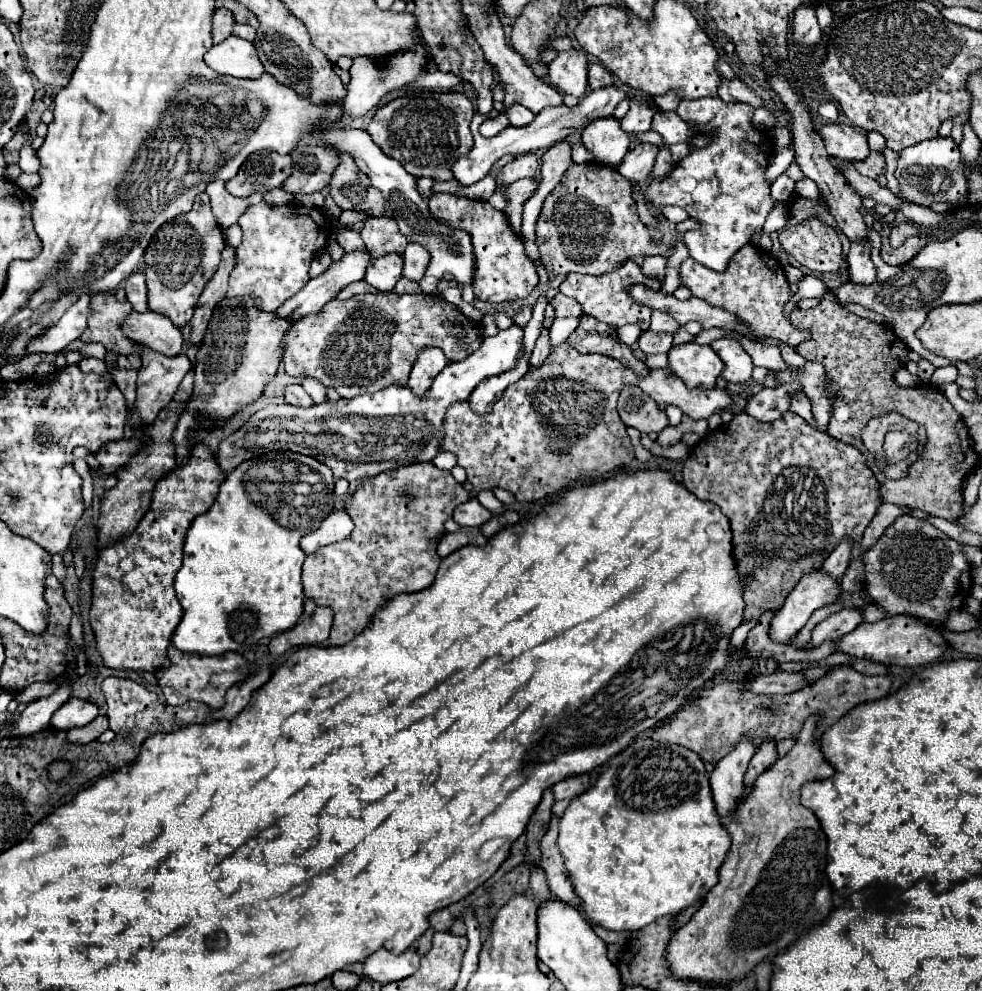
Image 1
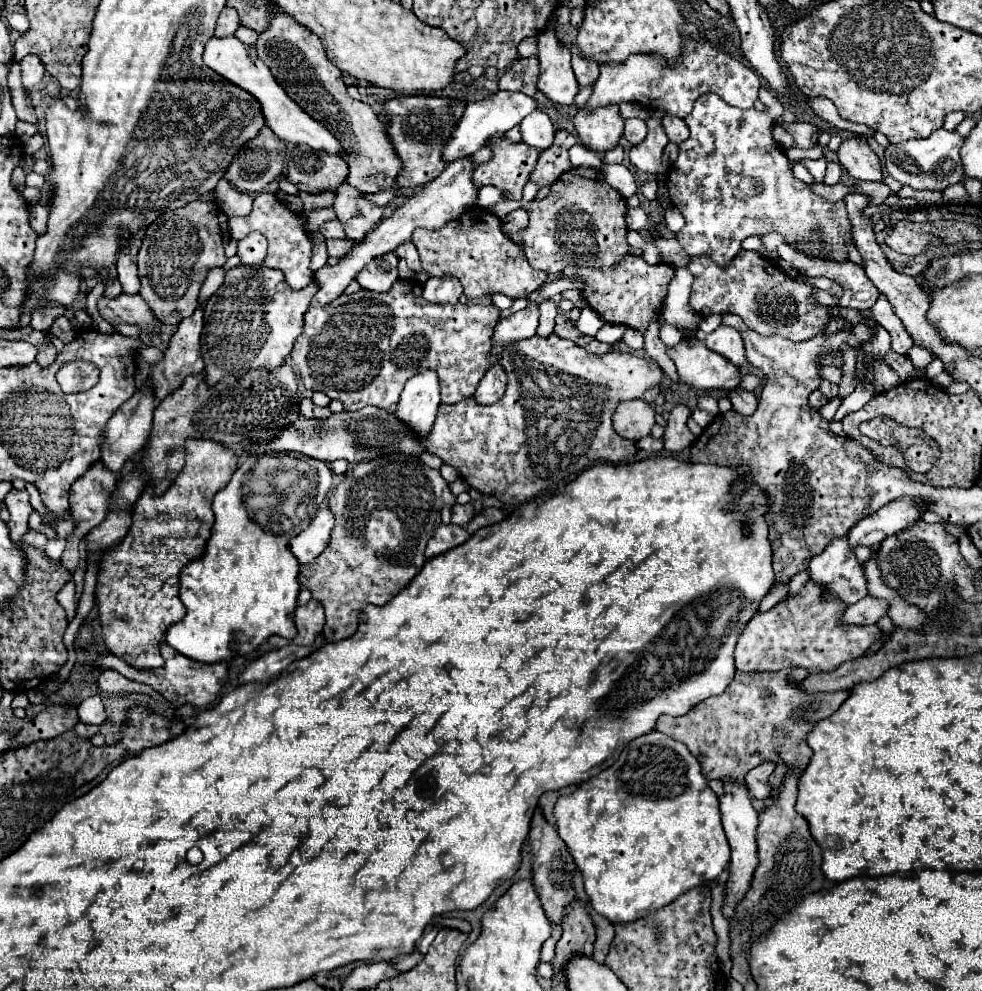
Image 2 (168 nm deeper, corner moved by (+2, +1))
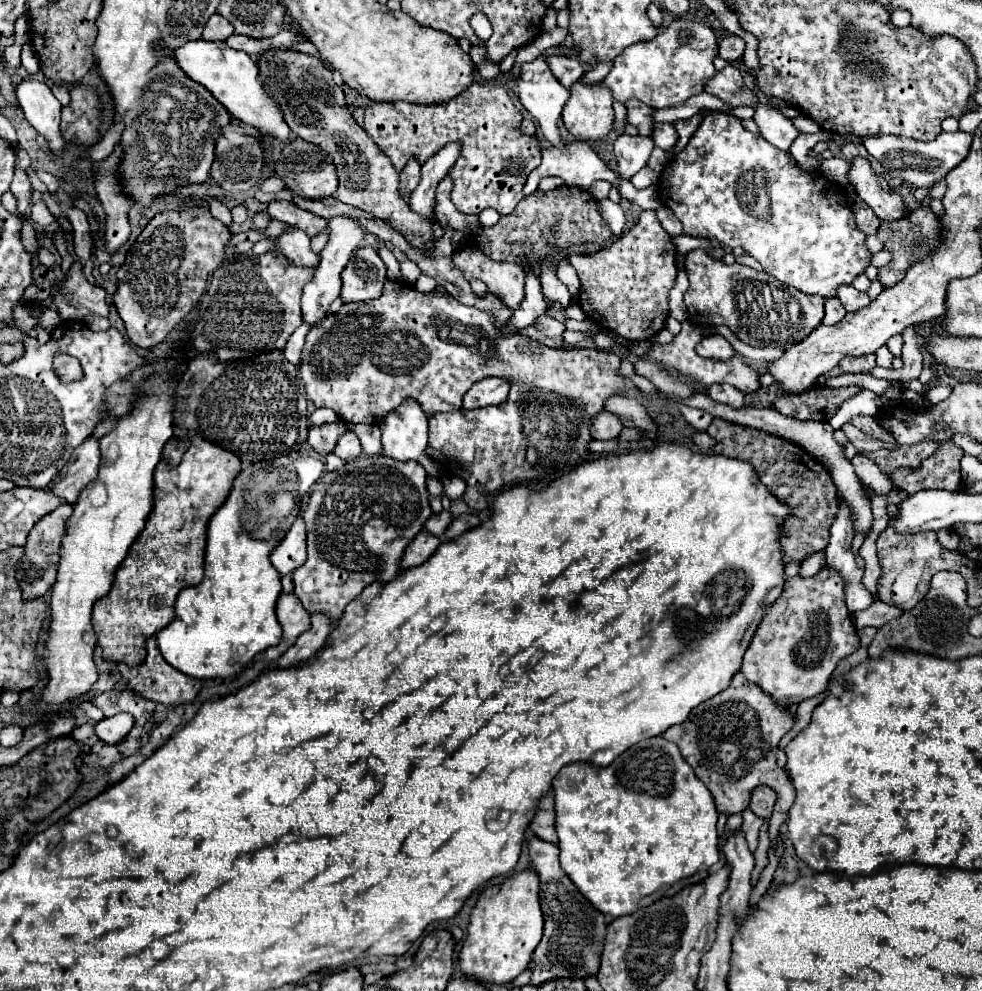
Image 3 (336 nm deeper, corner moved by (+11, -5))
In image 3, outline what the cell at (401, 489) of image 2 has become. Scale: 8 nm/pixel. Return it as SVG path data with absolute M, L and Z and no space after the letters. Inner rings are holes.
M362 456L362 458L356 458L356 460L350 460L346 462L346 466L342 470L336 470L336 472L328 472L320 478L320 482L314 484L312 488L314 492L310 494L310 500L308 500L308 508L306 512L302 514L304 522L306 522L306 528L308 528L308 560L296 568L292 572L292 582L294 582L294 594L302 600L304 608L310 612L310 614L316 614L316 612L322 612L326 614L332 624L336 624L342 614L344 614L344 608L346 604L360 596L360 592L370 586L372 582L392 582L398 574L400 574L400 560L402 560L402 554L406 552L406 546L416 538L416 534L420 534L424 530L424 524L428 522L428 518L432 516L432 510L430 510L430 494L428 494L428 488L426 488L426 472L424 468L418 464L418 462L398 462L396 458L390 458L390 456Z

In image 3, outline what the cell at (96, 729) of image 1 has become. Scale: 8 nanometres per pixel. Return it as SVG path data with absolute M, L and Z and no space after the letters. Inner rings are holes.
M82 724L82 726L76 726L72 730L72 738L80 744L88 744L88 746L94 746L98 742L98 736L94 732L94 726L92 724Z

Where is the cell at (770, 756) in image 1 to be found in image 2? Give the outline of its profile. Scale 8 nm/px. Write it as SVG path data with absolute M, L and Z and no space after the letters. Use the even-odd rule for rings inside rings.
M763 762L759 764L757 768L753 768L749 774L747 774L747 786L749 786L749 792L753 798L759 798L759 800L767 800L771 796L771 786L769 786L769 776L773 774L775 766L771 762Z

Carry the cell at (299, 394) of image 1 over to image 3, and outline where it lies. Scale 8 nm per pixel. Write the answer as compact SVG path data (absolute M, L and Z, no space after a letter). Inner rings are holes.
M334 422L334 424L322 424L322 426L308 426L308 442L310 442L310 446L318 452L318 454L322 454L322 456L326 456L332 448L334 448L334 444L336 444L336 440L344 434L348 430L348 426L344 424L344 422Z

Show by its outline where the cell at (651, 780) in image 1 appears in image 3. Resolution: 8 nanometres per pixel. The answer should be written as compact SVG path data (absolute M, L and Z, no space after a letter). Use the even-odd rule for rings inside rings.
M654 736L648 740L642 740L634 746L630 746L624 754L620 754L610 766L606 768L596 768L592 764L586 762L576 762L570 764L566 768L562 768L558 772L558 776L552 782L552 790L554 790L554 810L556 810L556 834L558 834L558 848L560 848L560 864L562 870L572 878L572 882L576 884L576 888L584 894L584 898L602 914L610 916L610 918L620 918L620 916L628 916L634 910L638 910L640 906L646 904L646 898L650 898L652 894L664 894L668 892L676 882L690 878L698 872L708 870L712 864L716 864L720 860L720 852L718 852L718 830L716 830L716 820L718 820L718 812L714 806L714 798L708 792L708 788L694 776L692 768L684 762L680 750L676 744L664 740L662 736Z

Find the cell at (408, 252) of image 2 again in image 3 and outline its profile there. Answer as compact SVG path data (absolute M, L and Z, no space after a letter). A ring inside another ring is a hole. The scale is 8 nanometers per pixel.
M386 244L386 248L390 248L390 250L394 252L394 256L398 258L398 262L400 262L400 270L402 270L402 278L408 280L408 282L416 282L418 276L420 276L420 268L418 268L412 260L408 260L408 256L402 254L398 248L394 248L392 244Z

